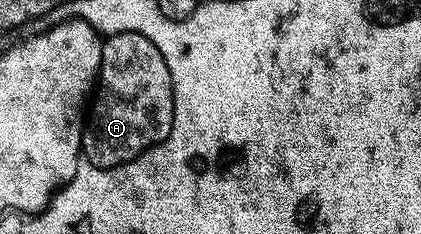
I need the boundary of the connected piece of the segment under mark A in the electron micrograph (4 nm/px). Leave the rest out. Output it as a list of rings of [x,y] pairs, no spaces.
[[[117,31],[103,39],[103,52],[97,86],[93,91],[95,104],[90,104],[89,114],[83,125],[83,146],[81,155],[93,167],[120,167],[155,147],[165,137],[169,137],[169,129],[173,125],[173,85],[169,65],[165,65],[165,57],[157,53],[157,45],[145,37],[132,31]]]

